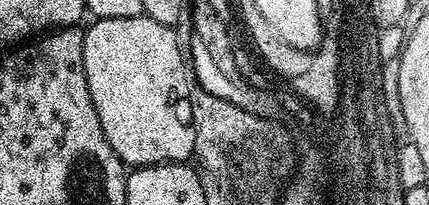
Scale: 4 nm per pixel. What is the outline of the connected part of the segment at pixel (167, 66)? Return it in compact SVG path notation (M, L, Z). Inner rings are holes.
M142 16L133 19L95 19L92 25L83 33L83 66L85 79L89 83L89 95L93 99L93 107L97 107L97 119L101 119L101 131L105 131L105 139L109 139L109 147L127 167L142 167L144 165L170 165L172 163L187 163L192 160L195 151L195 122L191 119L192 82L189 80L189 61L181 39L169 27L154 21L152 17Z

